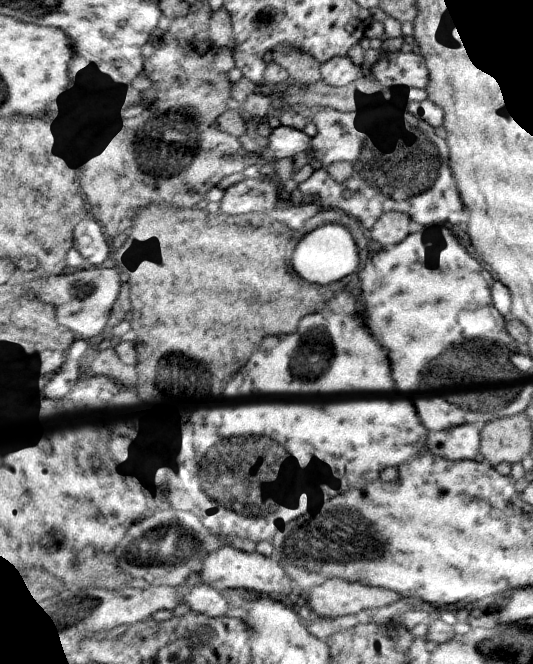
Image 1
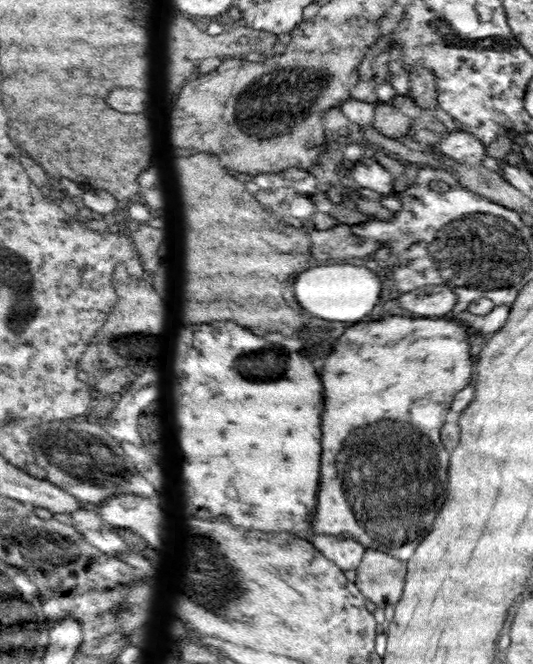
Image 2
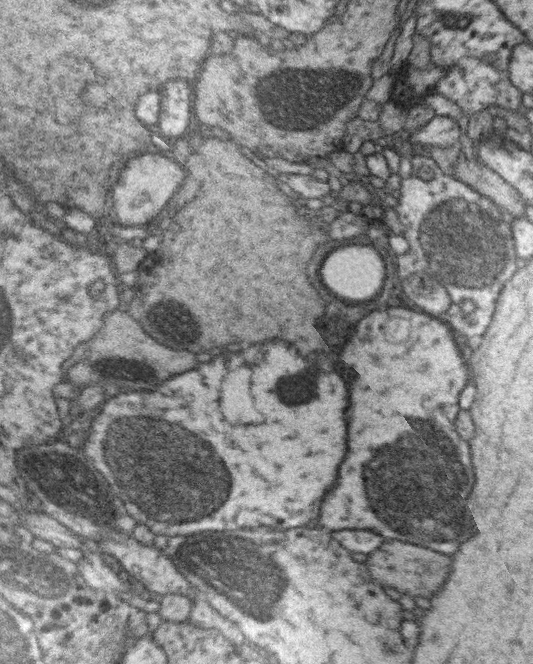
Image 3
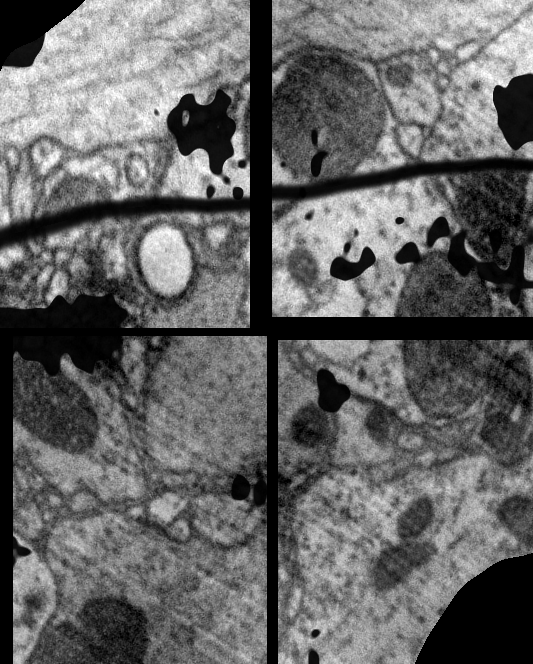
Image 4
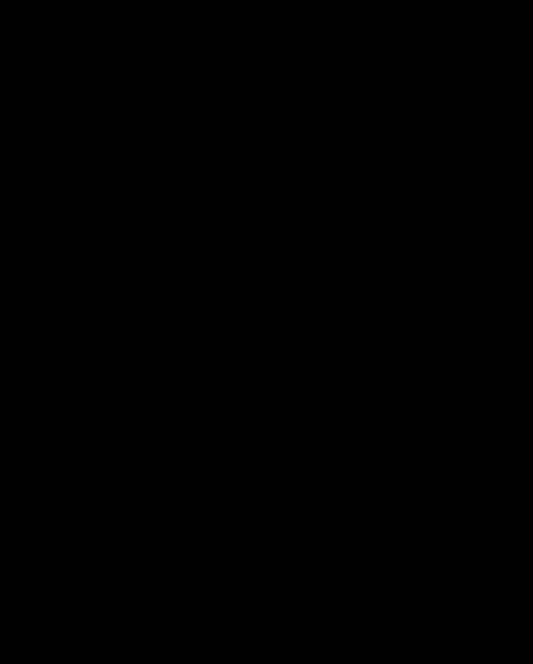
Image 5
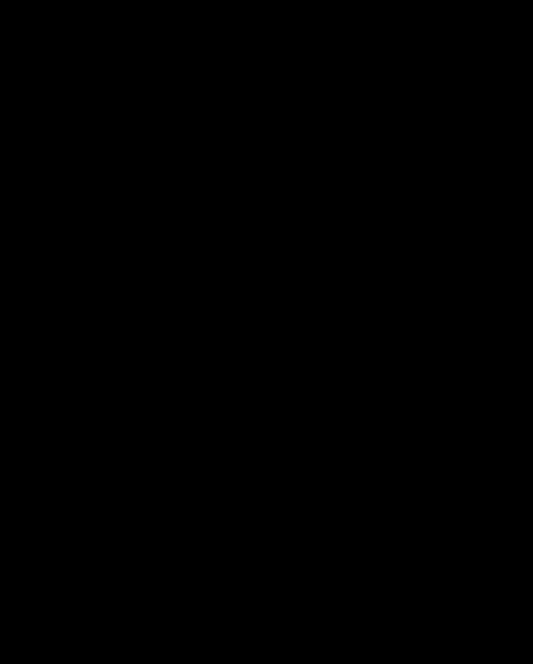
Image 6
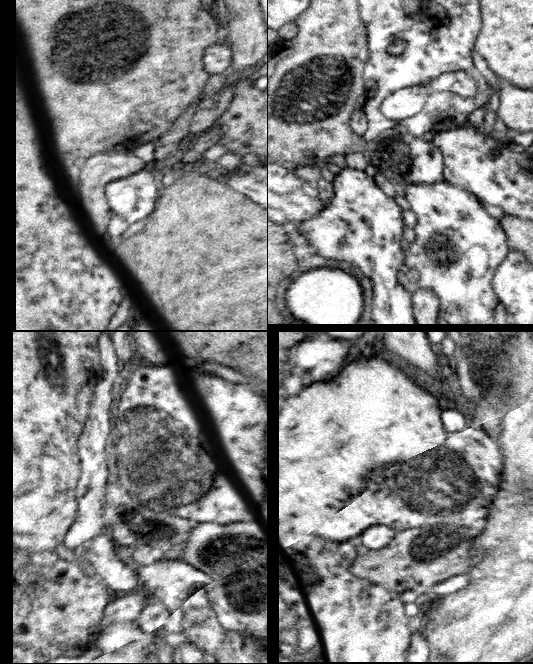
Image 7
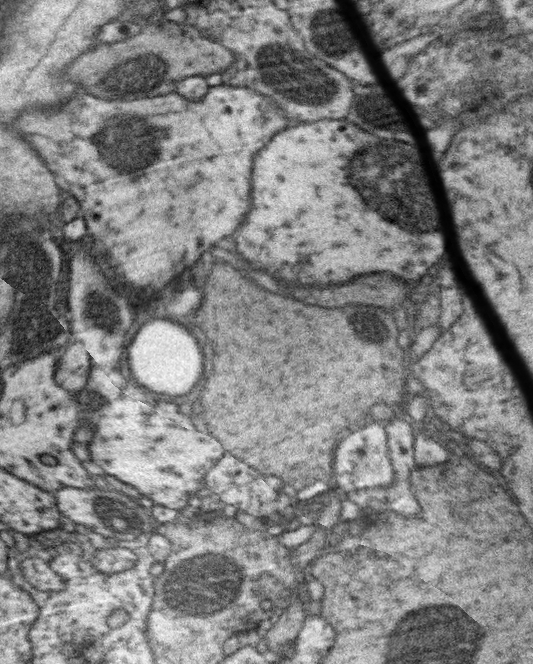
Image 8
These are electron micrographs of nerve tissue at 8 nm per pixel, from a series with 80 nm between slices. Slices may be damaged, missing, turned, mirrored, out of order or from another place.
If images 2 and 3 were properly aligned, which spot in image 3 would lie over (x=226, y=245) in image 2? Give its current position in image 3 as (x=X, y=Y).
(x=257, y=231)

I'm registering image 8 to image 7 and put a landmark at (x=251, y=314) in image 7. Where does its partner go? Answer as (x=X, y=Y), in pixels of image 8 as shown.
(x=242, y=346)

